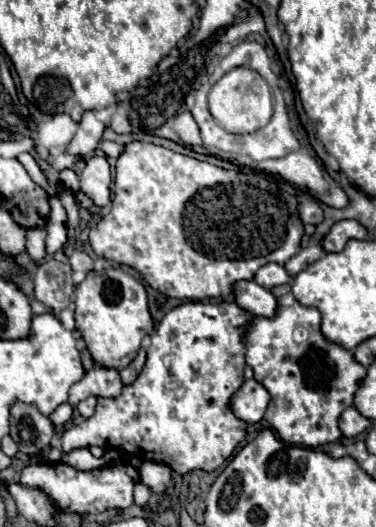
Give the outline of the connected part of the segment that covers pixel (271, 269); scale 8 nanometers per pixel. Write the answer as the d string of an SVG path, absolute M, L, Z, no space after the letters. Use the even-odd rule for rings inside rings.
M272 263L272 265L264 265L260 267L260 273L256 273L254 281L258 285L264 285L266 289L272 289L276 285L284 285L284 283L290 283L292 281L292 275L278 263Z

